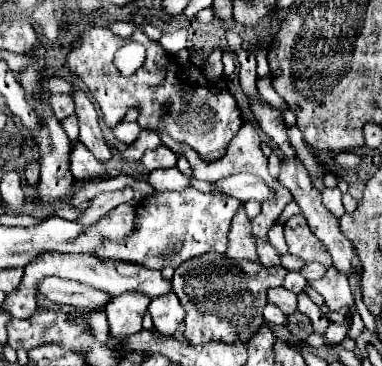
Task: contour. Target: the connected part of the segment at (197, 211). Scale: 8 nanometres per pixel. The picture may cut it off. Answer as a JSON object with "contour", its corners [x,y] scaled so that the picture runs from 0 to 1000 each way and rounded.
{"contour":[[[503,511],[482,522],[429,522],[429,527],[403,527],[398,538],[382,538],[372,560],[361,560],[361,626],[340,642],[340,658],[319,669],[267,669],[257,680],[257,702],[267,708],[319,708],[319,713],[346,713],[366,719],[387,735],[414,735],[424,740],[429,730],[466,730],[476,713],[492,713],[497,702],[560,686],[560,691],[592,691],[592,642],[602,631],[602,604],[613,582],[628,571],[634,549],[586,533],[586,527],[524,527]]]}

